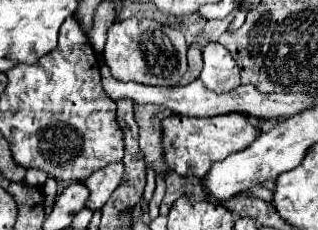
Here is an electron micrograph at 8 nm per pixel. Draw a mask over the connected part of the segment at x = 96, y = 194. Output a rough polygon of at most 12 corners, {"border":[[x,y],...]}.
{"border":[[122,162],[90,174],[86,206],[100,210],[124,176]]}

